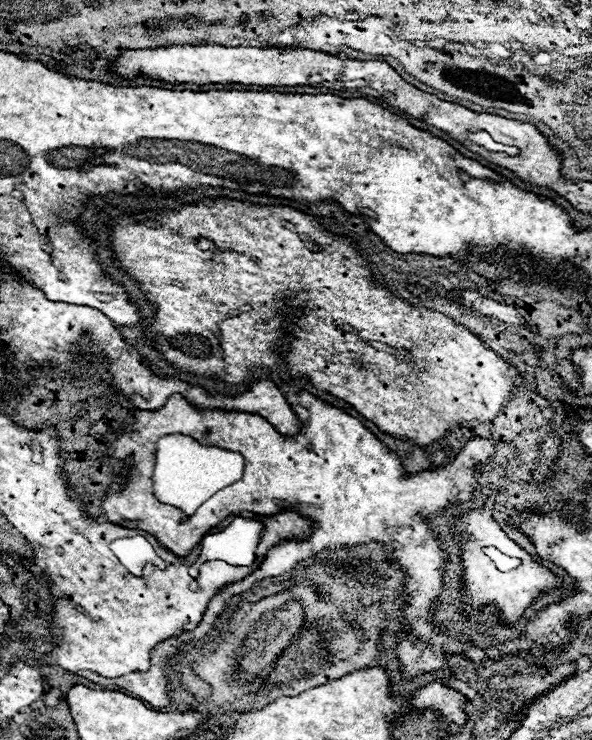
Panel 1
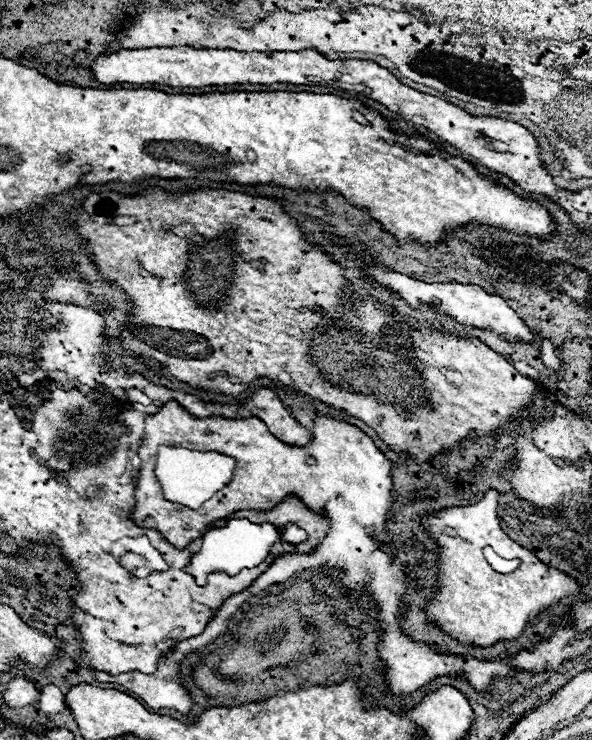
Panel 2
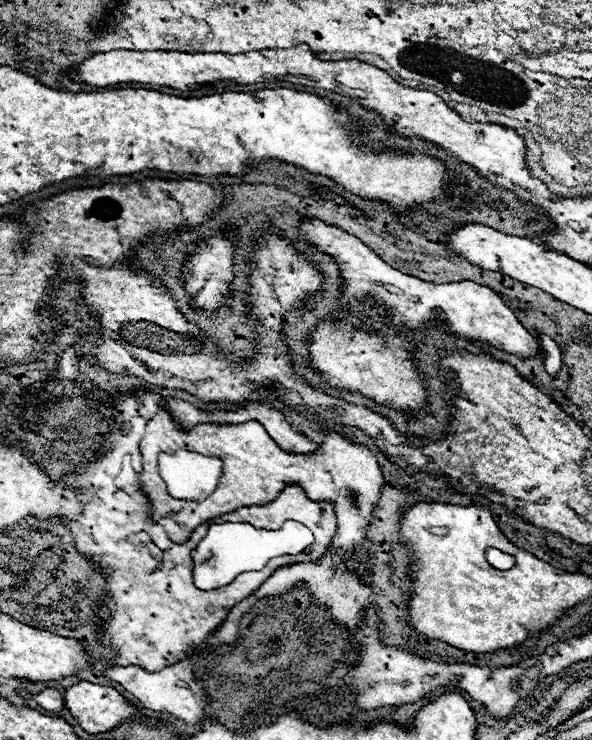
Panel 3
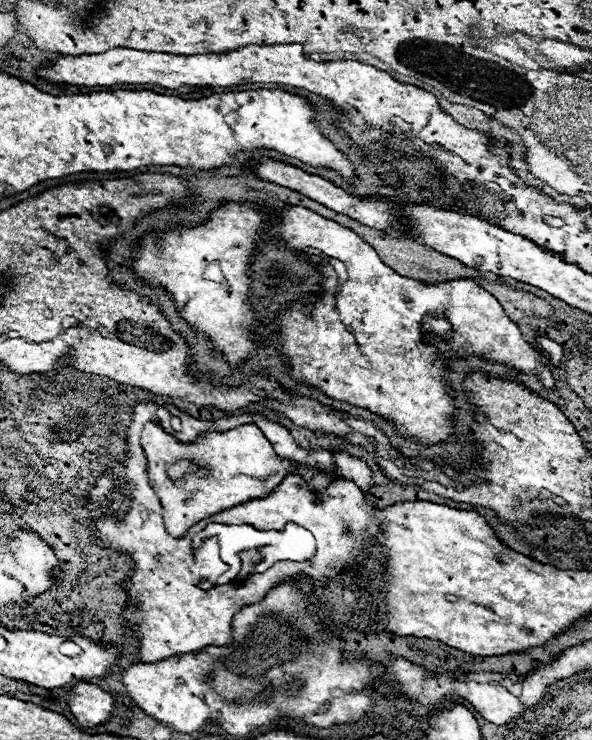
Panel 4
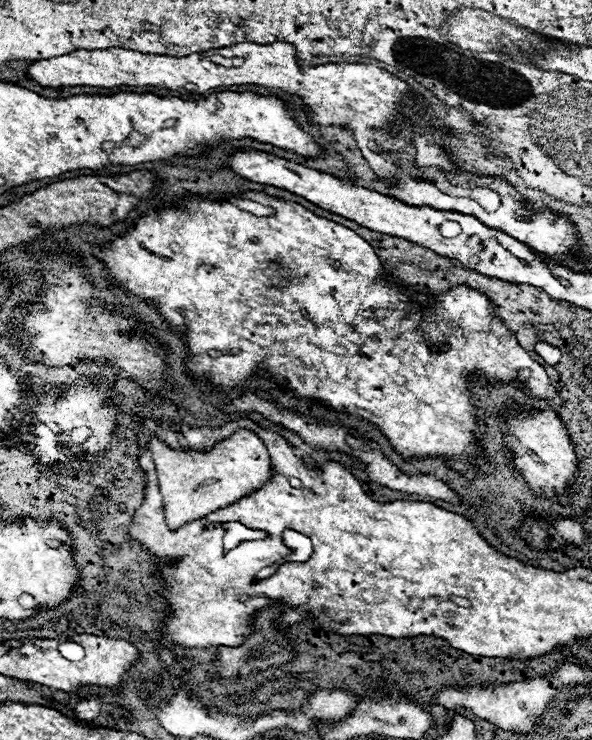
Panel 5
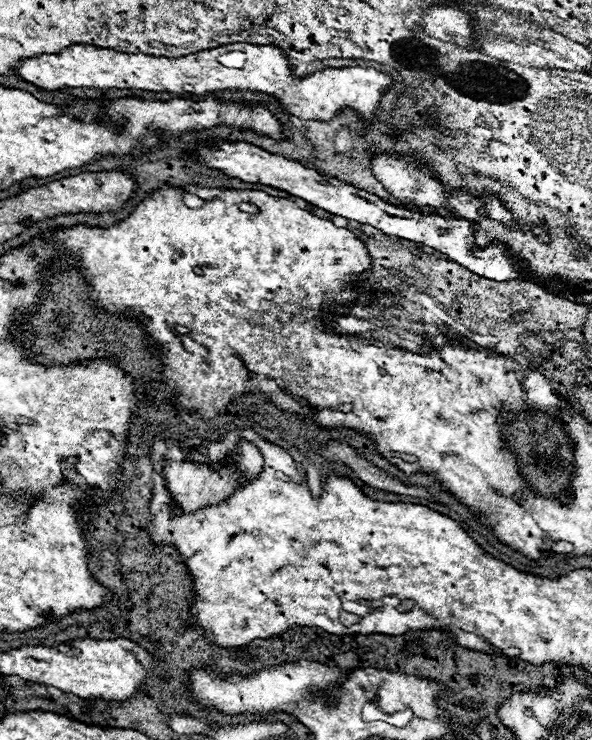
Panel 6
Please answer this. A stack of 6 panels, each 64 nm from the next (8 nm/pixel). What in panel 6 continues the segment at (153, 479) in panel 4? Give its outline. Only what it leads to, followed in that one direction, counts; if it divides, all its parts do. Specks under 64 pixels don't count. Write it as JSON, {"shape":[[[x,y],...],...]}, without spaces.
{"shape":[[[240,438],[236,446],[236,456],[232,456],[230,464],[226,466],[220,464],[218,468],[214,468],[214,464],[200,464],[200,462],[188,462],[188,460],[166,462],[162,476],[164,476],[168,492],[172,492],[172,502],[176,504],[176,508],[182,514],[188,514],[188,512],[198,512],[200,508],[208,504],[218,504],[220,500],[226,500],[228,496],[232,496],[232,492],[236,492],[236,488],[242,482],[248,482],[260,476],[262,466],[264,466],[264,458],[262,458],[260,448],[254,442]]]}

